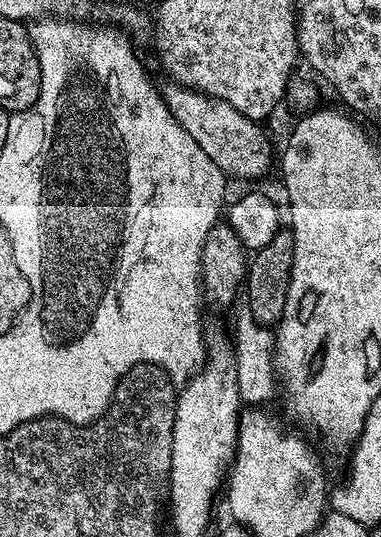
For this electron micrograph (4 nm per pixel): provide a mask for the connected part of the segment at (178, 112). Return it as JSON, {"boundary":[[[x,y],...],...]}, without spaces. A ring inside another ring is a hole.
{"boundary":[[[166,82],[161,92],[163,101],[179,125],[193,139],[201,151],[209,155],[217,167],[230,178],[257,179],[263,176],[271,165],[271,145],[260,122],[249,119],[229,103],[217,100],[206,93],[185,88],[175,82]]]}

